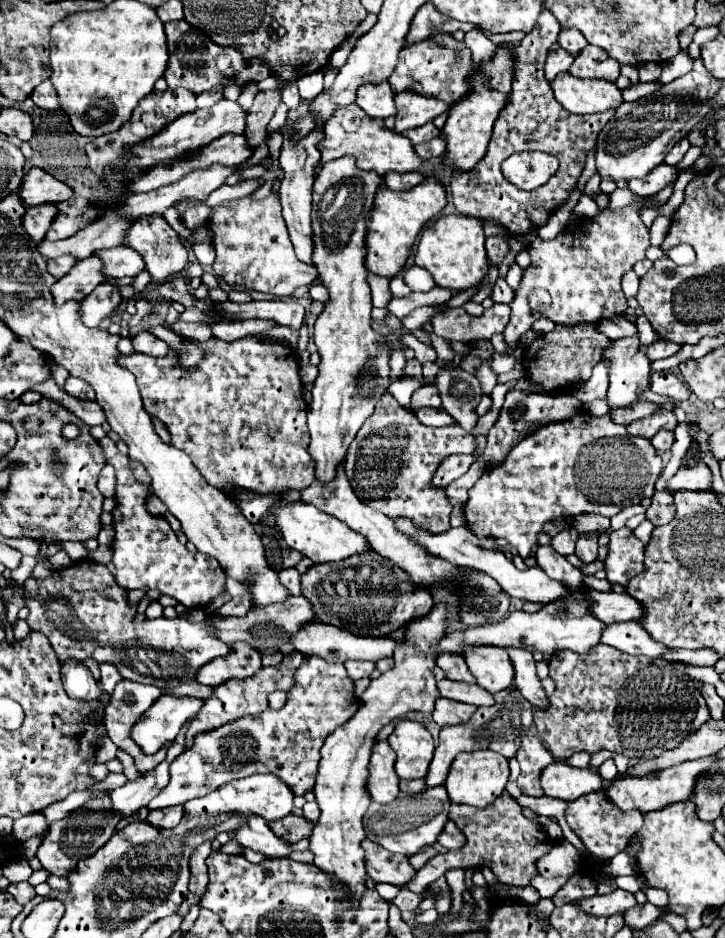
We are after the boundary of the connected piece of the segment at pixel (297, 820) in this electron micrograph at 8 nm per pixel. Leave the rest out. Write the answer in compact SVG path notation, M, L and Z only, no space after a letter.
M287 815L285 819L277 819L275 823L267 825L271 825L271 831L275 831L275 835L287 839L287 843L297 843L309 837L313 831L313 823L309 823L305 817L299 815Z

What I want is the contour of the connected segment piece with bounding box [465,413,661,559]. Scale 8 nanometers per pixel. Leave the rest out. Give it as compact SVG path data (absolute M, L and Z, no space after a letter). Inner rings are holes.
M579 413L567 421L539 427L539 431L527 435L521 443L517 443L497 469L487 469L469 491L465 517L469 529L477 537L507 539L509 545L517 549L519 557L527 559L531 547L535 545L537 533L543 531L543 523L551 521L551 517L575 517L583 513L613 517L623 507L641 501L641 485L643 497L651 497L659 473L661 457L655 453L651 441L643 437L631 437L623 425L615 425L607 415L595 417L589 413ZM645 461L647 471L643 471L641 467Z

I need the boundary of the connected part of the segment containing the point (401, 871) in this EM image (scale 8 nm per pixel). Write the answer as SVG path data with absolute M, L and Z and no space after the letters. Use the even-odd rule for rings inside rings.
M363 839L361 843L365 851L365 863L367 863L367 875L375 883L391 883L395 887L405 887L413 881L415 869L409 865L409 859L405 855L395 855L377 843L371 843L369 839Z

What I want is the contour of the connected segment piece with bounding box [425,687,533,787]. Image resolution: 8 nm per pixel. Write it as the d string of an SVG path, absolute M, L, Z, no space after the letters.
M515 687L501 691L501 693L495 693L495 699L497 699L495 707L479 707L467 723L441 729L439 745L435 747L435 757L433 757L429 773L425 777L425 787L443 785L443 781L447 777L447 769L453 763L455 755L459 755L463 751L485 749L485 747L489 747L491 741L497 741L497 739L515 741L529 731L529 727L533 725L533 711L531 711L531 705L521 697L521 693Z

